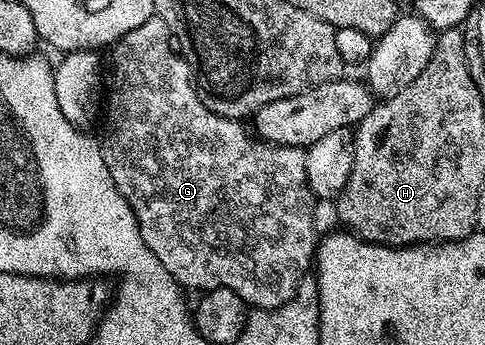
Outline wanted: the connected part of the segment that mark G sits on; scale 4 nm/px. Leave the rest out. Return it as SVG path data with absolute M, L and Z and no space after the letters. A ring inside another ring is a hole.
M159 18L148 19L139 25L139 29L131 29L123 38L112 44L113 51L113 80L108 80L109 100L103 103L103 119L105 115L105 139L100 140L101 152L105 158L107 169L119 189L119 193L131 205L137 218L139 233L151 249L155 257L159 257L159 265L171 273L171 277L180 283L182 288L194 287L197 293L204 293L216 287L226 287L235 293L250 308L259 311L270 311L276 307L287 305L297 296L297 290L302 281L310 274L315 263L315 252L319 242L317 223L313 220L315 196L307 181L307 165L305 151L299 147L284 147L274 143L266 143L258 139L256 134L242 120L228 119L217 115L200 97L198 88L193 87L194 72L188 63L181 58L171 42L165 29L165 22Z

